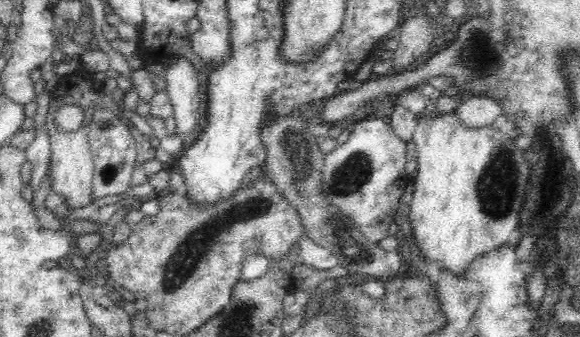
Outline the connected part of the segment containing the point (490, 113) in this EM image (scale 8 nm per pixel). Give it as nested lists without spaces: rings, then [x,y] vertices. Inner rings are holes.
[[[471,97],[463,99],[453,113],[466,128],[480,129],[490,126],[495,117],[502,115],[502,106],[490,97]]]

